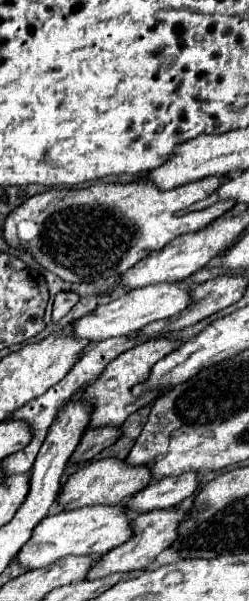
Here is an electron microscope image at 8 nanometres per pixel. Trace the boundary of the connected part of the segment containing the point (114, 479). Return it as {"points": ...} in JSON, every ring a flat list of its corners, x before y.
{"points":[[119,458,97,460,93,464,83,466,79,472,75,472,67,480,67,484,59,496,59,506,63,510,73,510,73,508,93,506,93,504,109,504,109,502,119,504,119,502,129,500,133,494,137,494,145,486,149,486,151,480,153,480,153,476,151,476,149,466,133,466]]}

